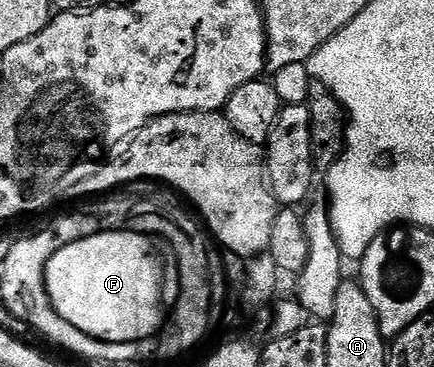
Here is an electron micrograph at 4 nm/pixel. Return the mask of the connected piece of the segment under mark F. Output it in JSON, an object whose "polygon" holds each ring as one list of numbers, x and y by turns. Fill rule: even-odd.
{"polygon":[[100,229,82,241,74,241,74,245,66,245,66,249,58,249,58,253,50,257,50,265,46,265,46,289,54,309,70,321,74,329,82,329,82,333,107,343,151,339,164,326,166,312,175,304,178,290,178,276,164,260,159,246,155,238,133,231]]}

